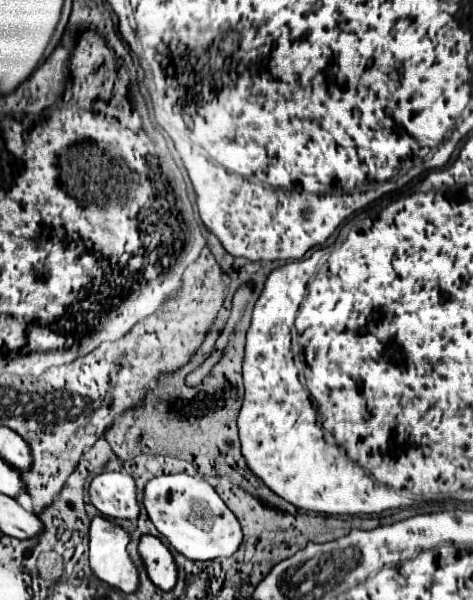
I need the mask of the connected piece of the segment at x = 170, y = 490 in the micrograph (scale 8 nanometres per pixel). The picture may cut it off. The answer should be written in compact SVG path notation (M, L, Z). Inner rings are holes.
M182 473L182 475L160 475L150 479L144 487L142 503L146 507L152 525L158 529L158 533L168 541L168 545L176 553L188 559L208 561L218 557L230 557L232 551L236 551L242 541L242 533L238 533L236 517L226 511L228 507L220 507L222 505L220 501L222 499L218 497L218 493L202 477L190 477ZM214 505L218 505L216 511ZM222 509L224 515L220 513ZM210 513L212 513L212 523L210 523Z

